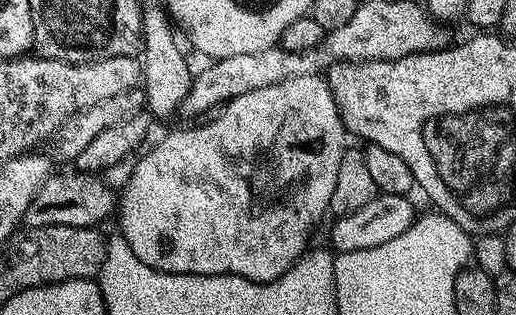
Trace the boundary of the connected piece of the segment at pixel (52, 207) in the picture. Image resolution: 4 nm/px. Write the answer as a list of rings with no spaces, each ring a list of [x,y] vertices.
[[[75,169],[70,173],[55,172],[38,189],[34,201],[22,220],[25,228],[49,227],[50,225],[70,225],[71,227],[99,226],[111,212],[115,212],[118,199],[113,188],[97,174],[81,172]]]

